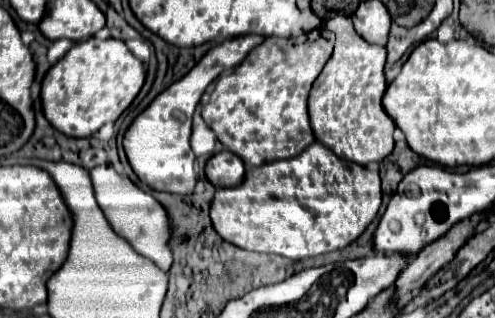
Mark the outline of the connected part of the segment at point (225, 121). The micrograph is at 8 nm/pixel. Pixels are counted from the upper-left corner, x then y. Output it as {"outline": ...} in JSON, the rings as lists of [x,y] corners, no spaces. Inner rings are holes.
{"outline":[[[321,27],[313,29],[307,35],[299,35],[297,41],[279,41],[275,37],[263,37],[263,43],[257,45],[241,65],[235,67],[233,75],[221,75],[215,91],[211,93],[211,101],[203,107],[203,119],[213,129],[217,139],[225,149],[235,153],[245,161],[245,165],[257,167],[277,159],[289,159],[299,155],[305,147],[315,141],[311,131],[309,113],[307,113],[307,97],[313,81],[319,77],[321,69],[329,61],[333,53],[335,35]]]}

